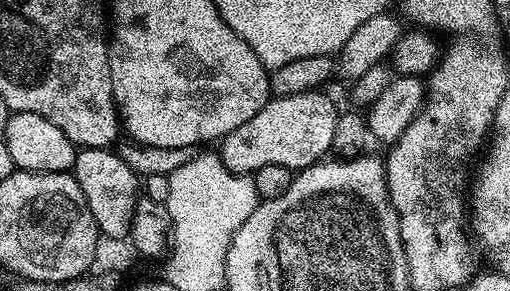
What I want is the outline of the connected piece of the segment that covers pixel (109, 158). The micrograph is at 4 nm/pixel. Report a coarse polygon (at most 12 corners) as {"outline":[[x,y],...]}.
{"outline":[[118,151],[75,153],[100,233],[126,241],[141,180]]}

